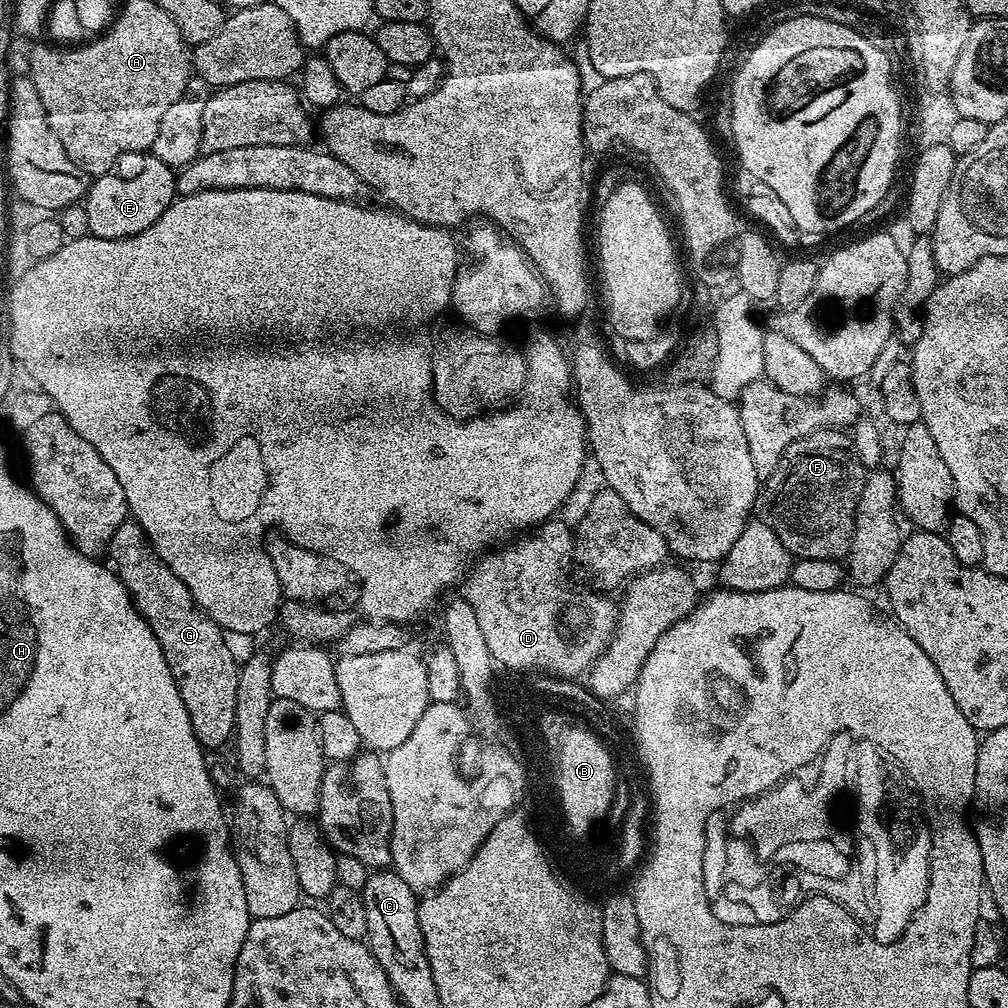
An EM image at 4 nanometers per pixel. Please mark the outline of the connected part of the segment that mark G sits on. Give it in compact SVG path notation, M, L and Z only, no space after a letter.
M135 519L124 520L122 526L114 530L111 556L116 575L132 596L137 612L142 614L150 630L154 630L154 638L158 638L158 646L162 646L162 654L166 654L166 666L170 666L170 674L174 674L182 702L186 702L186 714L190 714L190 726L194 726L201 748L223 749L223 744L227 740L229 743L236 731L235 695L241 670L231 646L224 641L224 629L197 604L182 578L166 566Z

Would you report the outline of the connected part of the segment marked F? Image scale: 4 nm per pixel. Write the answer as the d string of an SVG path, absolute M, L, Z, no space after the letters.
M819 428L814 434L806 434L806 438L795 440L782 454L778 466L774 466L772 473L763 481L758 497L759 519L770 526L778 538L782 538L782 546L786 546L796 560L826 558L843 561L856 532L858 498L862 494L865 475L864 463L854 450L851 435L839 428Z

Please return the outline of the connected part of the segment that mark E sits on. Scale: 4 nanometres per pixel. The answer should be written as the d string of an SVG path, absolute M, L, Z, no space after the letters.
M149 159L149 164L141 172L133 176L116 176L109 174L97 176L89 183L88 195L84 197L82 206L86 210L88 231L98 238L130 238L134 234L142 234L146 226L154 226L158 218L162 218L178 193L176 190L177 173L161 160Z

